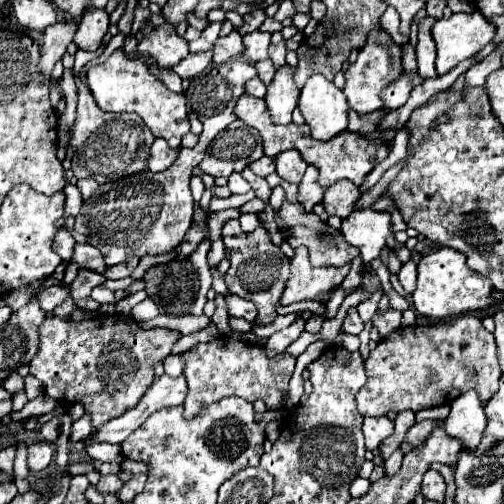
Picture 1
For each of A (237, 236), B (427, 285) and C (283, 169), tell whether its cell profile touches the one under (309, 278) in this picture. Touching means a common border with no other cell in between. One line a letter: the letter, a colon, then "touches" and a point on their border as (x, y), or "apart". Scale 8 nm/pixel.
A: touches (286, 280)
B: apart
C: apart

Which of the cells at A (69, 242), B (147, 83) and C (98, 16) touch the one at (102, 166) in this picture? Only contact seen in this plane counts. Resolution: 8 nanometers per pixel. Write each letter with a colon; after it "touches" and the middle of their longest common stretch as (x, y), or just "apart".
A: apart
B: touches (118, 112)
C: touches (98, 47)

